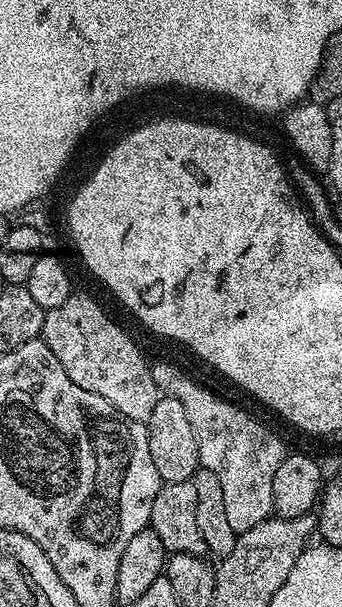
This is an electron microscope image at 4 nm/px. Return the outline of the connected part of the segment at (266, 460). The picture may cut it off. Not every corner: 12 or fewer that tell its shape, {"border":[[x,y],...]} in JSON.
{"border":[[168,361],[203,468],[222,479],[237,535],[273,516],[276,433]]}

